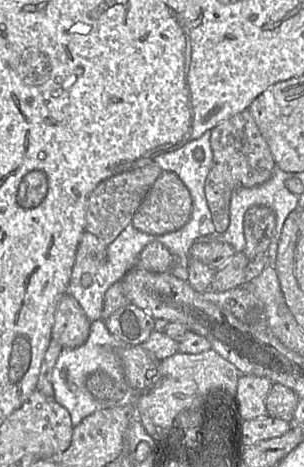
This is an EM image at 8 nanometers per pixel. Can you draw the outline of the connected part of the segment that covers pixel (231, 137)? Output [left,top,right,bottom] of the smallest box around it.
[204,109,276,235]

